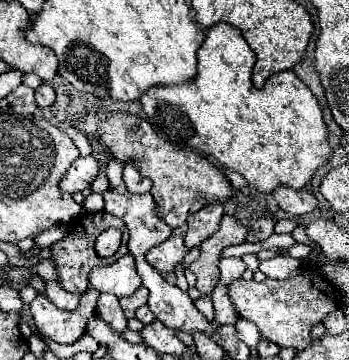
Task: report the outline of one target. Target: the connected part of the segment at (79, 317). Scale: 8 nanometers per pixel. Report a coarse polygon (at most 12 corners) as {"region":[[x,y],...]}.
{"region":[[43,293],[29,305],[37,331],[75,343],[87,331],[99,299],[83,293],[73,311],[57,309]]}

